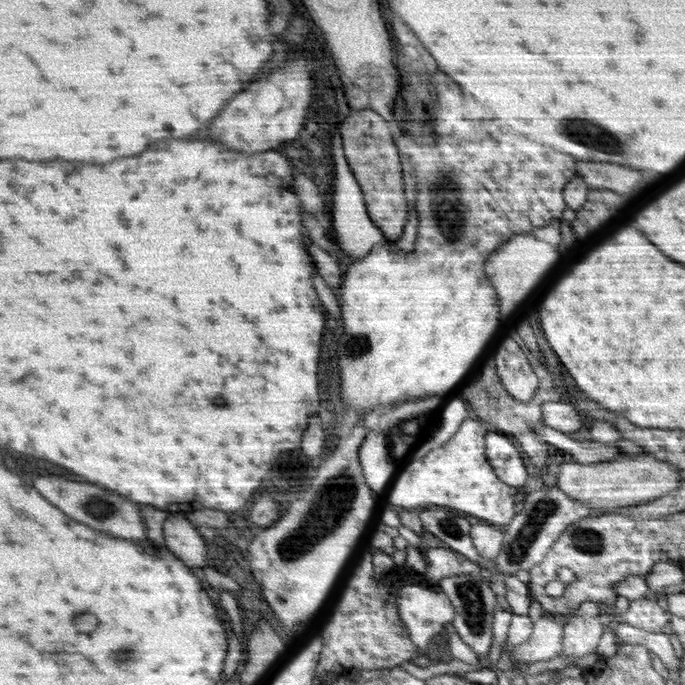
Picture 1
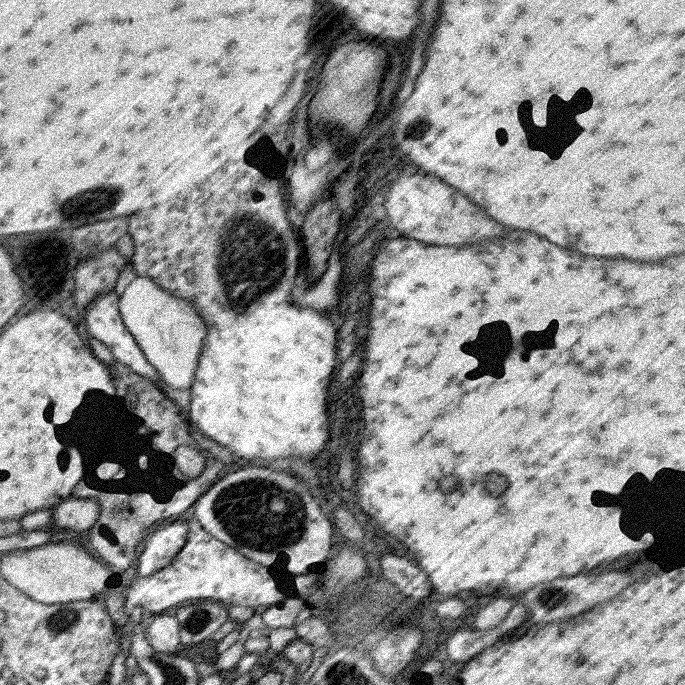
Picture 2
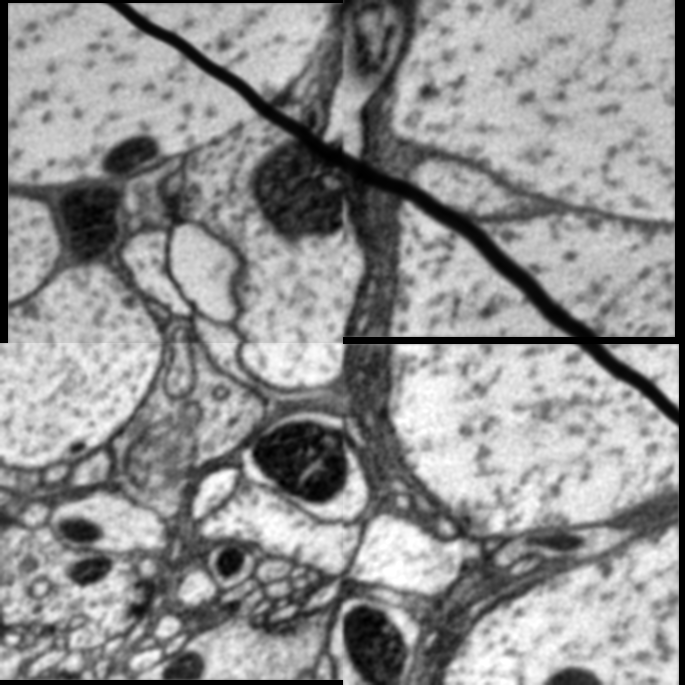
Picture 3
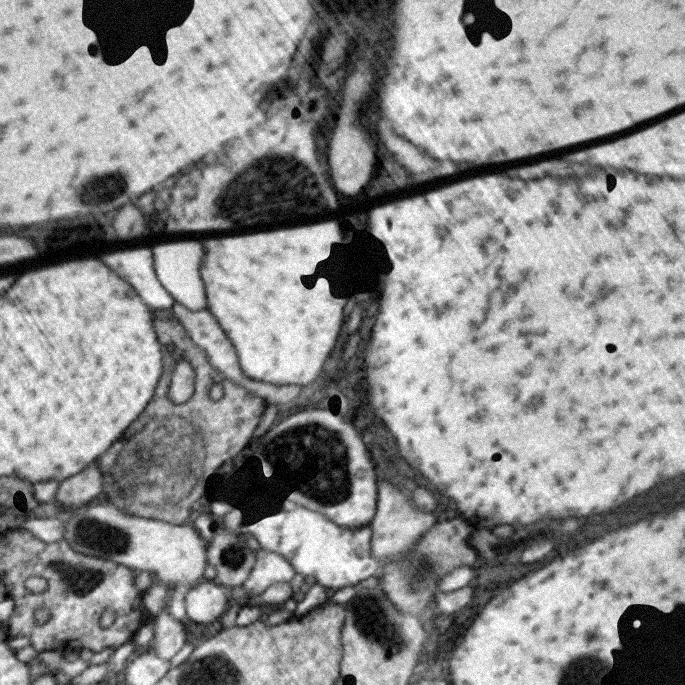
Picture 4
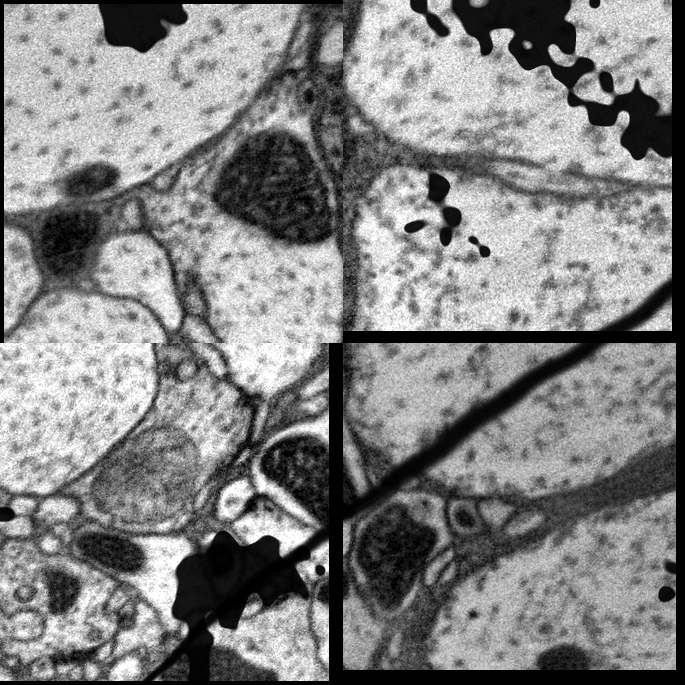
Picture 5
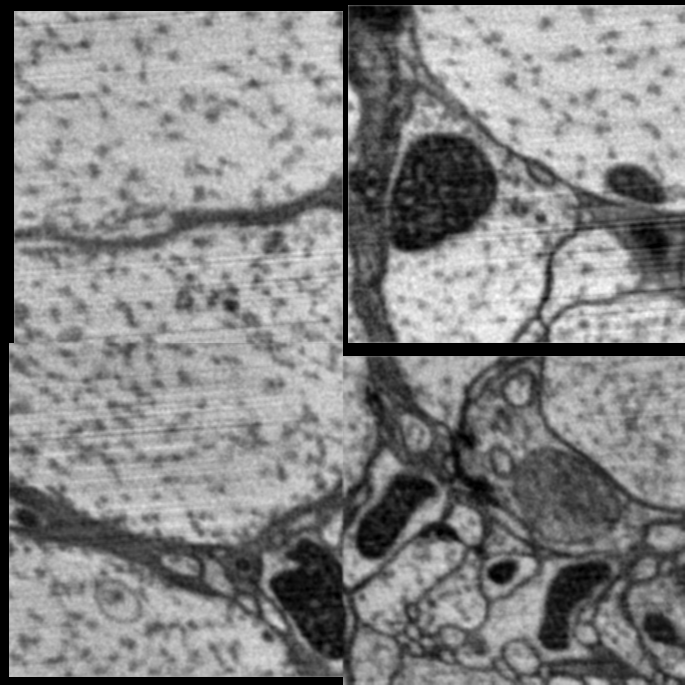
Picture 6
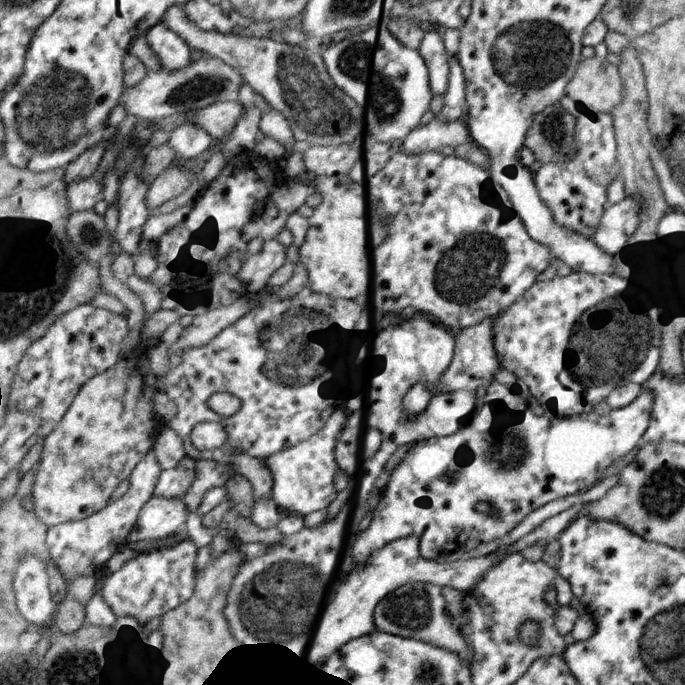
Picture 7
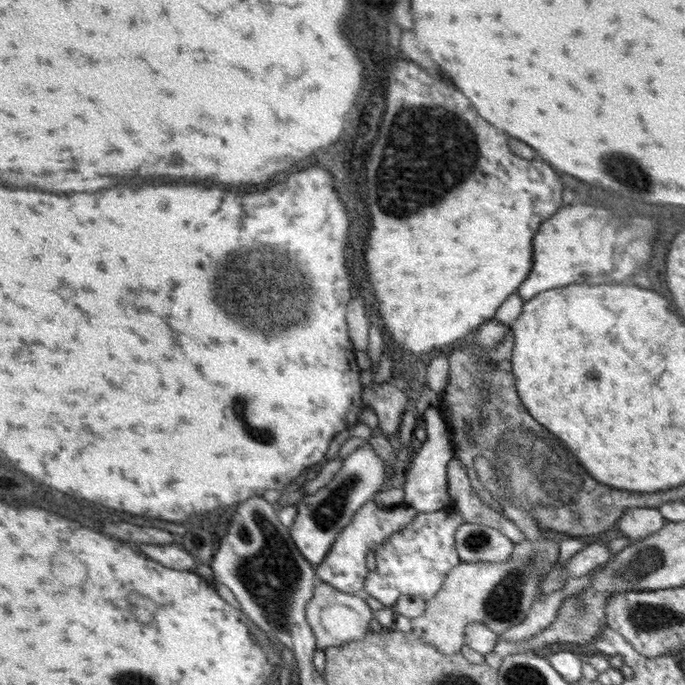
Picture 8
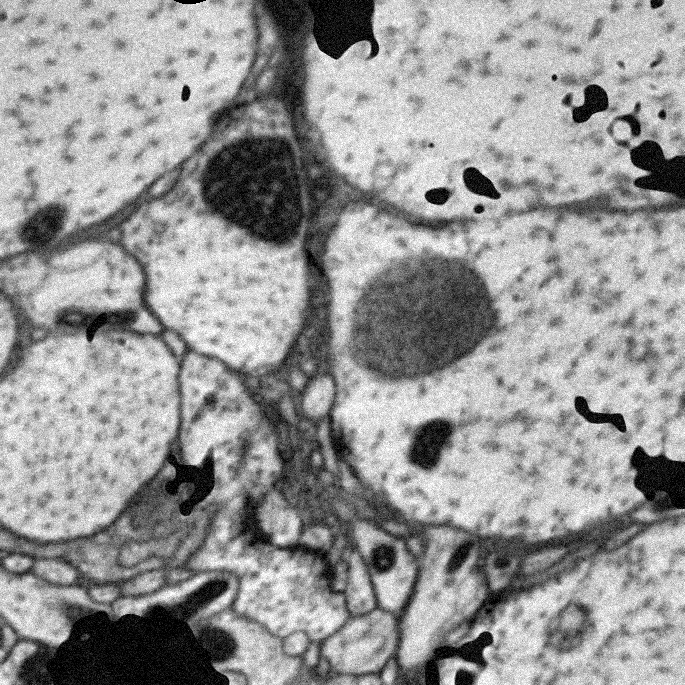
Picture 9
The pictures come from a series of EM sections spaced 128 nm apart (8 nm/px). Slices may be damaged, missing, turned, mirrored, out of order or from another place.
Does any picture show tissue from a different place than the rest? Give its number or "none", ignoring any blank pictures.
7

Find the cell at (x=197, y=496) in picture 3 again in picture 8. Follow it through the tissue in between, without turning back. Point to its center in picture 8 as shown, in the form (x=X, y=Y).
(x=426, y=490)

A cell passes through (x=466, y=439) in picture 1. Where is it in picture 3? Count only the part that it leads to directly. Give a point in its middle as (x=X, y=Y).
(x=254, y=514)

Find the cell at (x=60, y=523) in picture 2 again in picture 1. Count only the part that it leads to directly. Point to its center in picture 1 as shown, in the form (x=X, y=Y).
(x=560, y=416)

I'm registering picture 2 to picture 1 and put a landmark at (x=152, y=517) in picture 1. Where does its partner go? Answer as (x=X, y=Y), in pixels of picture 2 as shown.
(x=525, y=604)

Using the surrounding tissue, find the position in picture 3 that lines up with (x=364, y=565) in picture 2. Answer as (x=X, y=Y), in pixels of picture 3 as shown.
(x=400, y=513)

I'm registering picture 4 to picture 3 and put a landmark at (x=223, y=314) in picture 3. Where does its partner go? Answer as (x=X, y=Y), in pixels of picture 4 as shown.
(x=208, y=309)

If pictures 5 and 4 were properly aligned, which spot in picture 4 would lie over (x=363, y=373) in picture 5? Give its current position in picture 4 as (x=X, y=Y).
(x=360, y=367)

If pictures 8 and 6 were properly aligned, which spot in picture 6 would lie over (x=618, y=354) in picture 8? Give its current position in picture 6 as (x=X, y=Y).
(x=645, y=376)

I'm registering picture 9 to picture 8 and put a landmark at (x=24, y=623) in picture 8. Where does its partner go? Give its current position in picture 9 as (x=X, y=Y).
(x=684, y=638)

